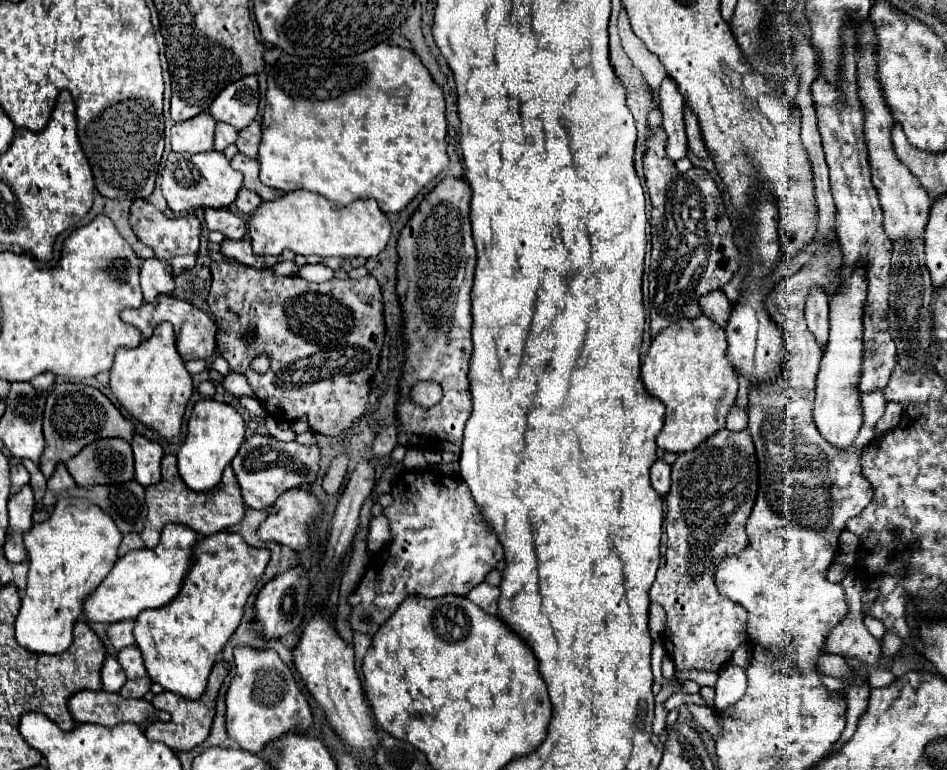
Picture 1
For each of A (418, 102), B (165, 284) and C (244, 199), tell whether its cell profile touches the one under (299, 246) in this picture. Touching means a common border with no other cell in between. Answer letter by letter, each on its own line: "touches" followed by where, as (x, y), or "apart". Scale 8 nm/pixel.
A: touches (340, 203)
B: apart
C: touches (256, 209)

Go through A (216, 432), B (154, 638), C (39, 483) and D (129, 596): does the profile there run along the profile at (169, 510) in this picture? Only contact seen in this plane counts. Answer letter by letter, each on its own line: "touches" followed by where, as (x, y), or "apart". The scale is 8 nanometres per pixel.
A: touches (188, 485)
B: touches (213, 533)
C: apart
D: touches (173, 523)

